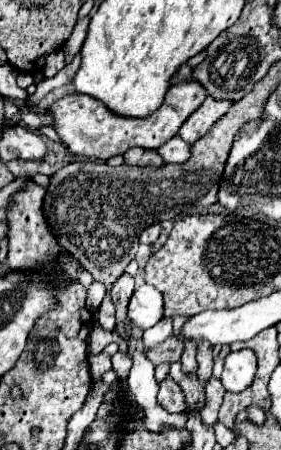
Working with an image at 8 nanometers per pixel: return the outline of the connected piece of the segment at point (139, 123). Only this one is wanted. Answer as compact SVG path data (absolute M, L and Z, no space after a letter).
M185 80L185 82L173 84L165 94L163 106L155 114L149 114L147 118L117 116L113 110L107 110L107 106L103 106L103 102L99 102L97 98L91 98L89 94L85 96L79 92L69 94L59 102L55 102L51 106L51 112L55 116L57 134L73 154L107 160L115 154L125 154L127 148L133 148L133 146L153 148L153 150L163 146L169 138L177 134L181 124L191 116L193 110L197 110L205 102L205 98L207 98L207 92L203 90L203 86L199 86L199 82Z

